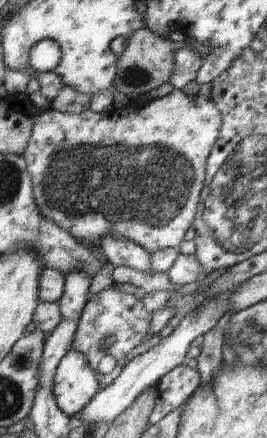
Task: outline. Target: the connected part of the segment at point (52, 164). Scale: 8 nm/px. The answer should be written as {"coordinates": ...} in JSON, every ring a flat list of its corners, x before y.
{"coordinates":[[174,90,168,96,156,98,144,106,126,106,122,110,108,110,108,112,92,112,90,108,84,110,82,114,62,114,58,112,54,106,48,108,34,126,34,134,32,140,26,148,24,158,28,160,28,172,32,174,34,180,34,196,36,196,36,204,40,206,40,212,54,220,58,228,62,228,64,232,68,232,72,238,82,238,88,240,92,244,96,244,98,248,102,246,104,238,112,236,112,238,128,238,130,242,142,246,148,254,152,254,154,250,164,250,164,248,178,248,182,242,182,236,188,228,192,228,194,216,196,216,196,208,200,204,200,198,204,196,204,178,206,178,206,160,210,156,212,144,216,142,216,138,220,136,220,126,222,126,222,116,218,112,218,108,214,106,212,100,200,98,200,96,186,96,182,90]]}

